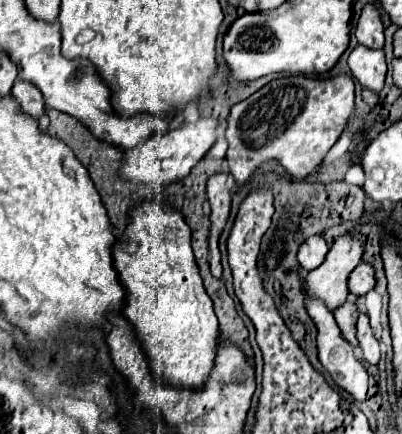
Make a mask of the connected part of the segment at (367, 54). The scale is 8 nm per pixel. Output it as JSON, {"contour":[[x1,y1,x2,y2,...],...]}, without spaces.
{"contour":[[358,45,350,57,348,67,352,71,352,77,370,91,380,91,384,87,386,77,386,59,382,49,368,49]]}

